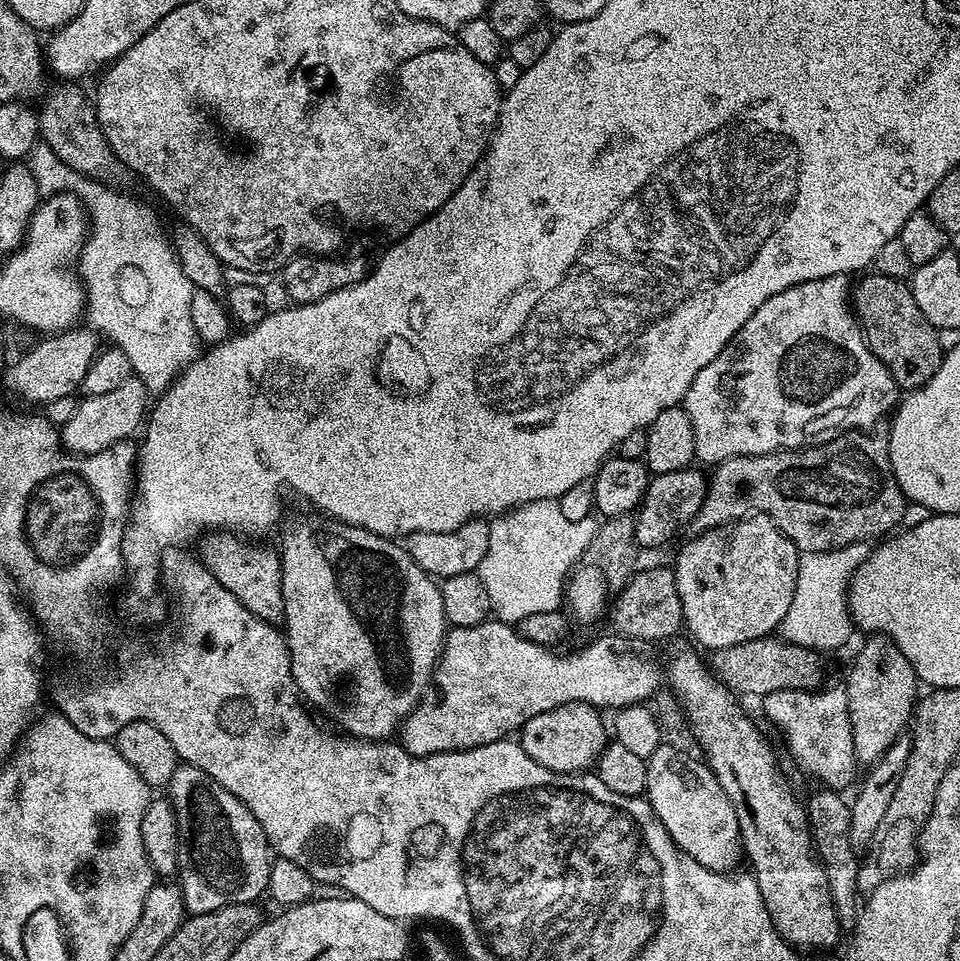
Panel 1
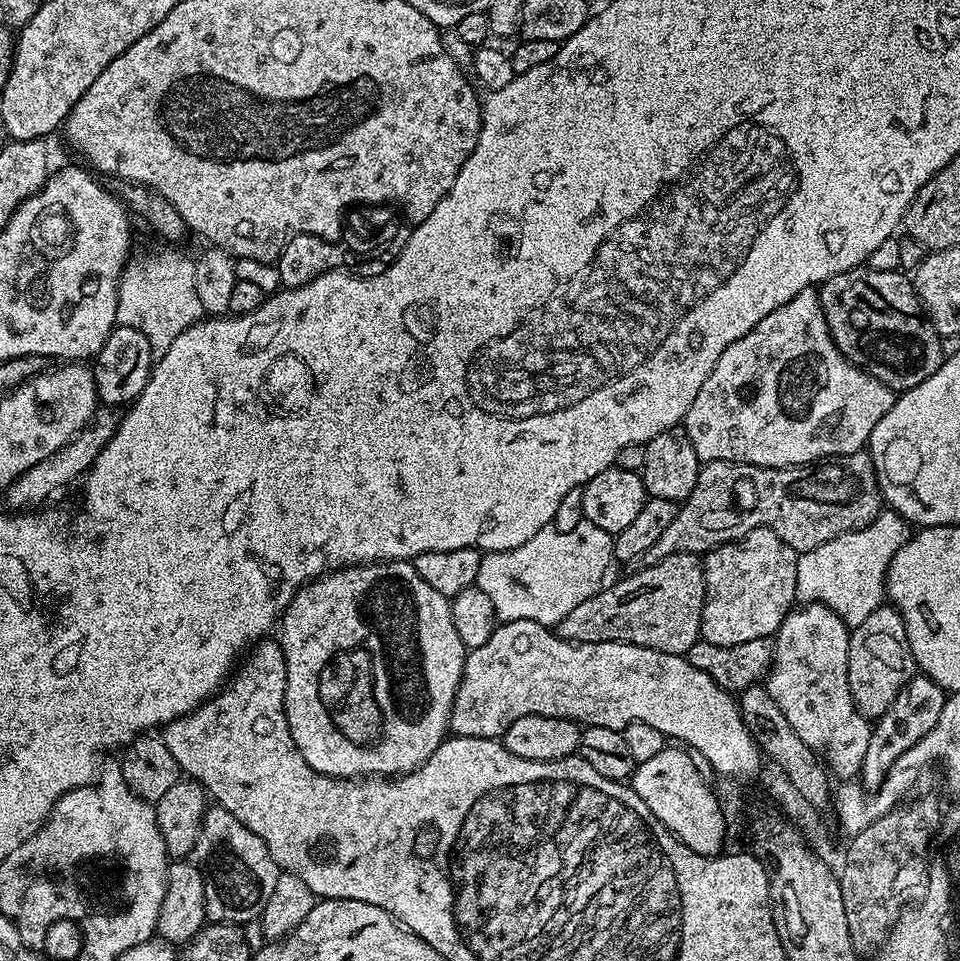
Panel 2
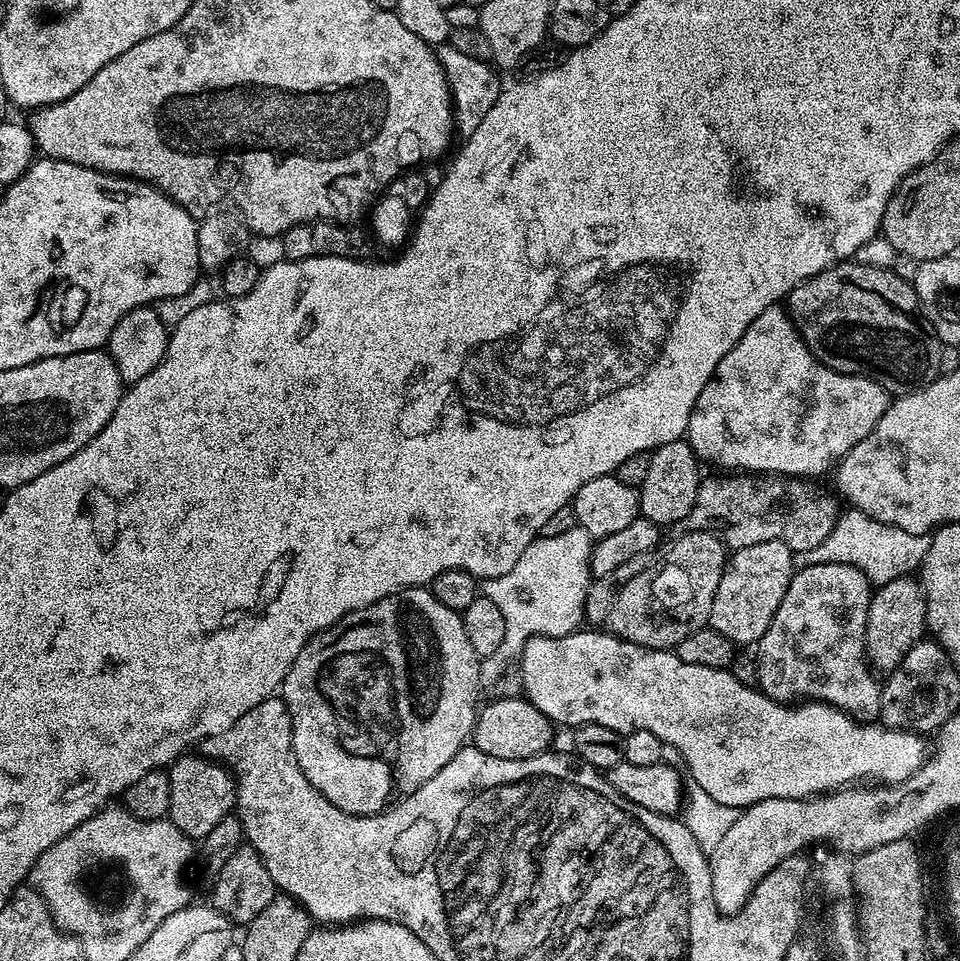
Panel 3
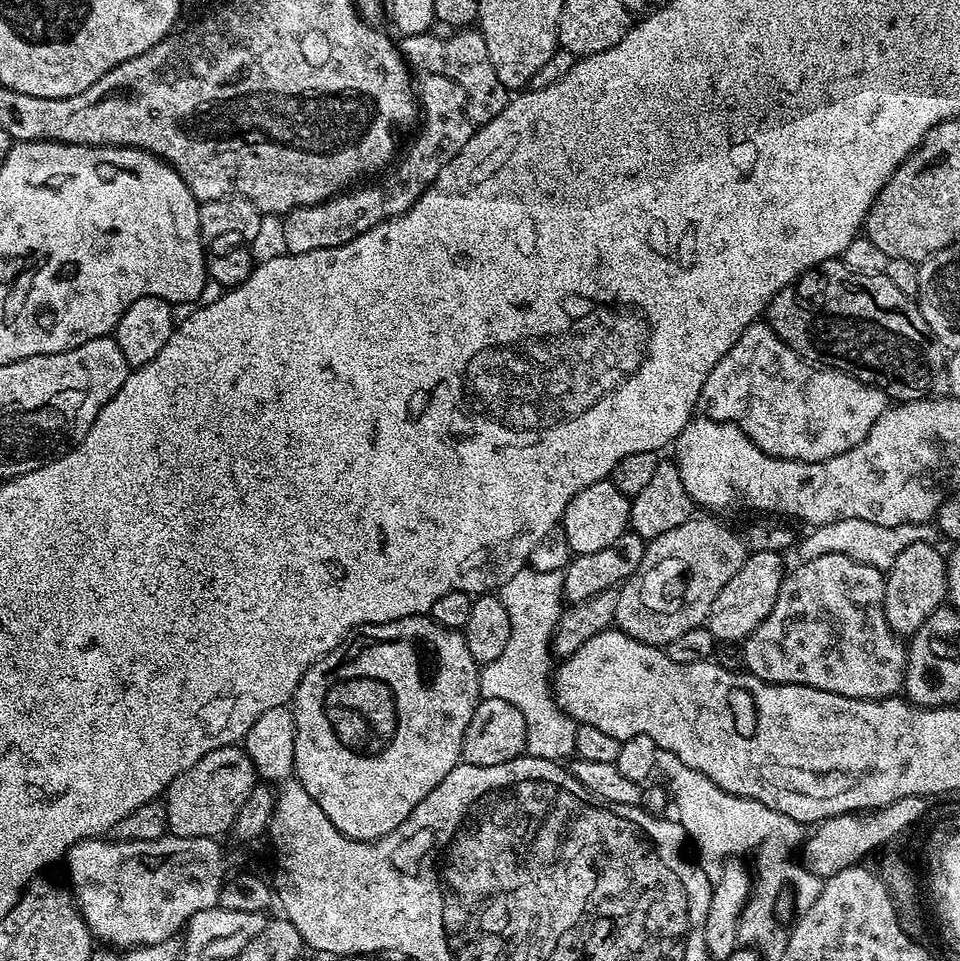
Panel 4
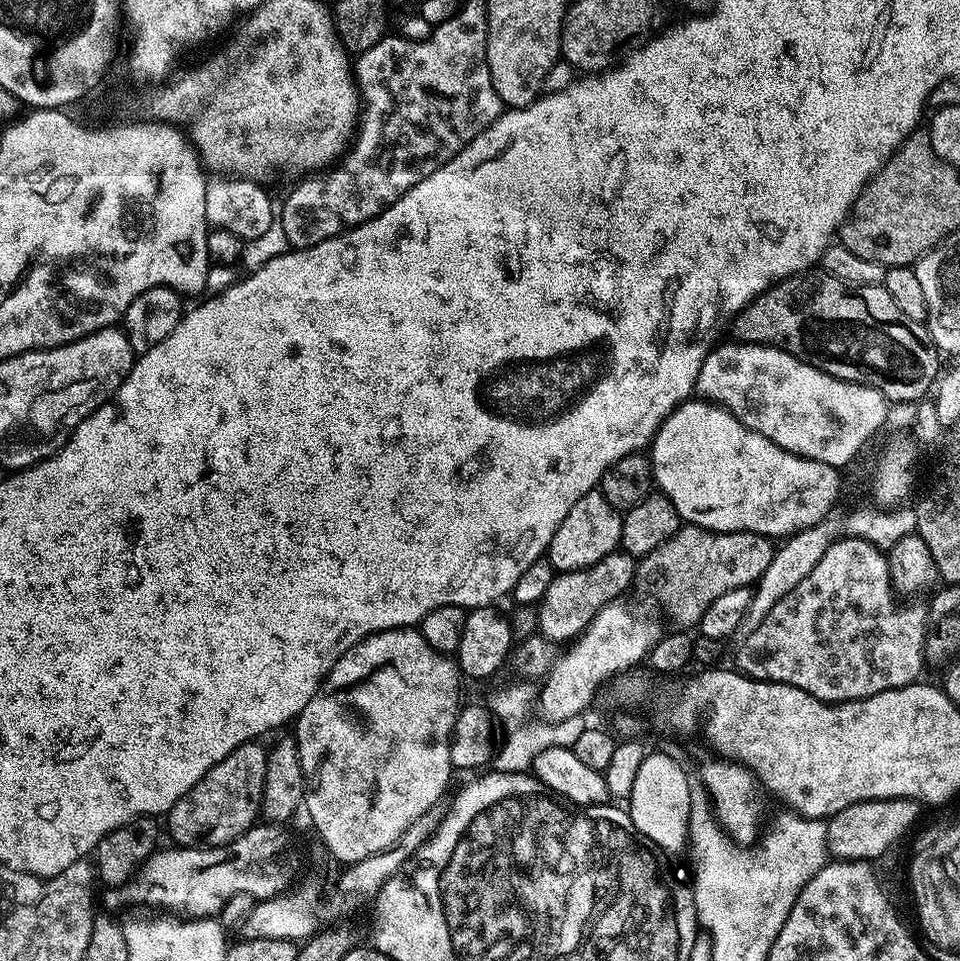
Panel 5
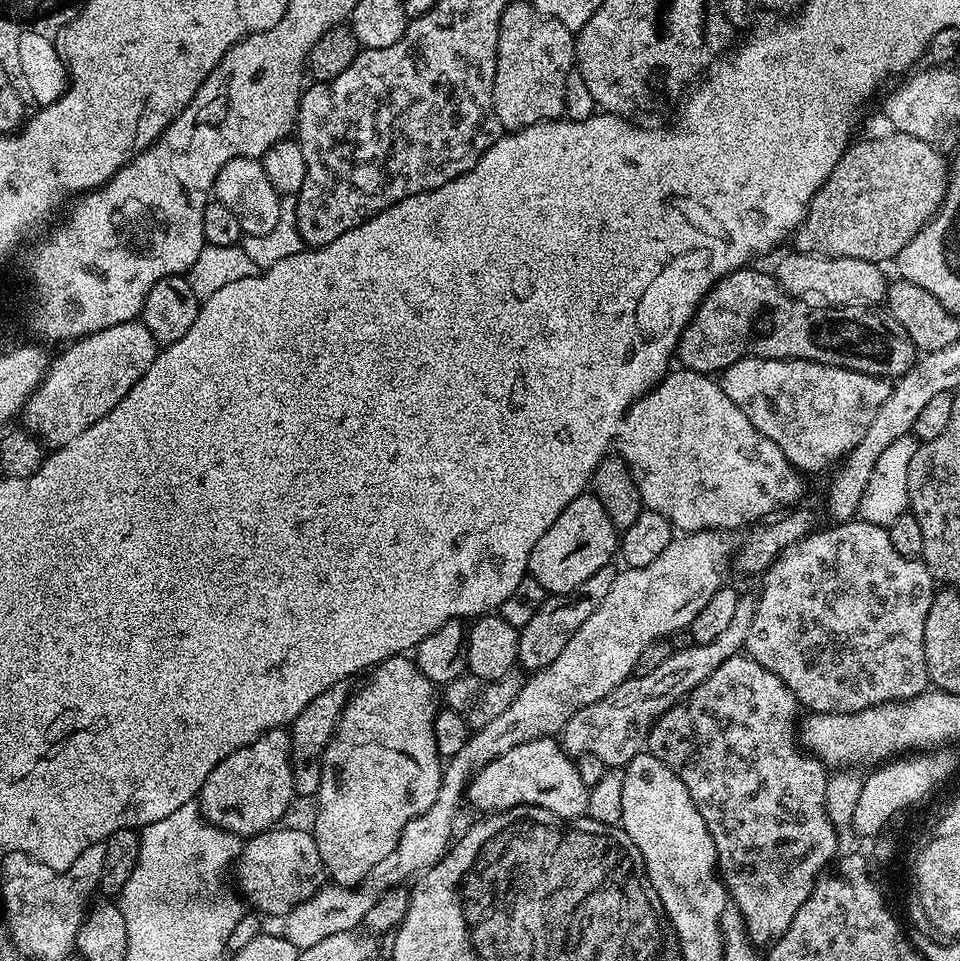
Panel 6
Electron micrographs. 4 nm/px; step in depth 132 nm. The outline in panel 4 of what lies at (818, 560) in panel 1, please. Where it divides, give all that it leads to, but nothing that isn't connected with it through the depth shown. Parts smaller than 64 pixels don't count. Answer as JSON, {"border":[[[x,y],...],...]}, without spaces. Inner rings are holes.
{"border":[[[842,518],[838,522],[822,524],[811,529],[812,532],[800,544],[801,561],[822,558],[822,554],[846,554],[846,558],[887,570],[894,566],[898,554],[906,546],[914,546],[919,540],[935,541],[937,529],[928,524],[903,524],[902,526],[878,526],[878,522],[866,522],[862,518]]]}

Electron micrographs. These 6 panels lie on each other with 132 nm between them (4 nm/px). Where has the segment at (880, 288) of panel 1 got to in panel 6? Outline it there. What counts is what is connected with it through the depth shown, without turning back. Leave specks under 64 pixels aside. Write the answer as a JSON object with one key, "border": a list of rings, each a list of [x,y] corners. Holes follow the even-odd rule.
{"border":[[[756,266],[739,268],[722,277],[704,295],[704,301],[696,308],[692,320],[676,344],[675,359],[679,367],[690,372],[719,374],[734,362],[748,356],[767,360],[813,360],[835,368],[854,370],[871,376],[882,376],[892,382],[905,376],[918,359],[917,348],[891,314],[880,306],[847,304],[841,308],[813,306],[807,300],[798,300],[780,285],[771,271],[759,272]]]}

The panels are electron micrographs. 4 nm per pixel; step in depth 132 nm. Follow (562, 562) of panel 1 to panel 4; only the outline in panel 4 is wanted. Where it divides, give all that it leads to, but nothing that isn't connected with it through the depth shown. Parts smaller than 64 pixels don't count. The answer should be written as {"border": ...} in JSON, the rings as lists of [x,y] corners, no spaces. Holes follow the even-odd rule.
{"border":[[[526,566],[498,589],[498,595],[502,606],[506,606],[506,614],[510,614],[510,638],[506,650],[494,662],[480,668],[481,697],[502,698],[502,702],[510,702],[522,714],[526,720],[527,755],[567,761],[574,753],[577,723],[557,706],[552,695],[550,668],[548,672],[552,633],[566,607],[563,571],[535,572]]]}

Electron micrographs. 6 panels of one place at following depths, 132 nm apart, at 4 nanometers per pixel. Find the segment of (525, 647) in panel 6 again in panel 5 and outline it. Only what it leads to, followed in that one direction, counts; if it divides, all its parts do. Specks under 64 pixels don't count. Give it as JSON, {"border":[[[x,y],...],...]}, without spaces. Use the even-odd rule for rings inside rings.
{"border":[[[623,550],[606,554],[606,558],[594,562],[594,566],[589,568],[573,572],[556,572],[550,582],[550,590],[546,590],[546,594],[538,605],[538,611],[540,611],[539,635],[545,636],[556,646],[575,640],[580,633],[587,630],[589,622],[607,604],[619,601],[623,597],[620,595],[631,586],[632,579],[635,581],[637,576],[637,561],[629,552]]]}

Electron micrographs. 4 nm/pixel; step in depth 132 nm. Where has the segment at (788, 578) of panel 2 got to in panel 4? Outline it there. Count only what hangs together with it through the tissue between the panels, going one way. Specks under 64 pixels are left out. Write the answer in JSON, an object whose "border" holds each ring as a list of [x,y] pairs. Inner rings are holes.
{"border":[[[752,552],[746,558],[742,570],[718,590],[718,598],[714,598],[714,606],[710,606],[710,614],[706,627],[717,640],[743,642],[749,634],[774,610],[774,602],[778,602],[778,590],[786,575],[785,557],[778,552]]]}

